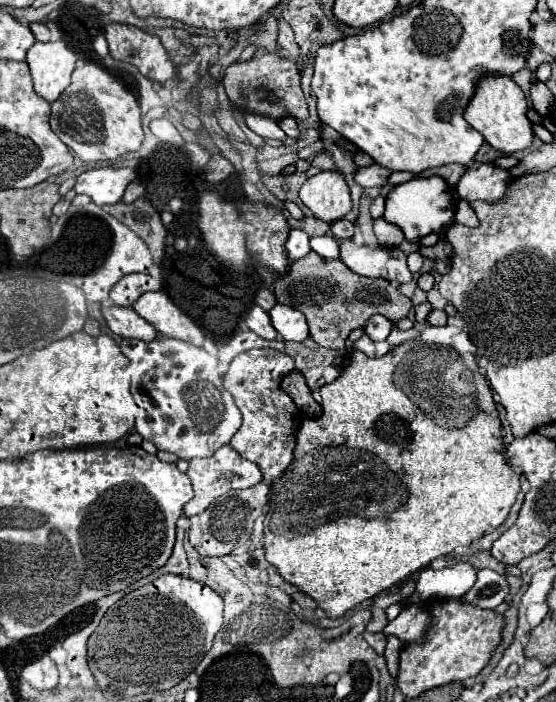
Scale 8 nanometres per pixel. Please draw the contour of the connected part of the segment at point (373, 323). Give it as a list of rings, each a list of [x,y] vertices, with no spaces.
[[[372,316],[366,326],[364,326],[364,332],[374,340],[374,342],[380,342],[380,340],[386,340],[390,330],[392,330],[392,322],[386,320],[384,316]]]

